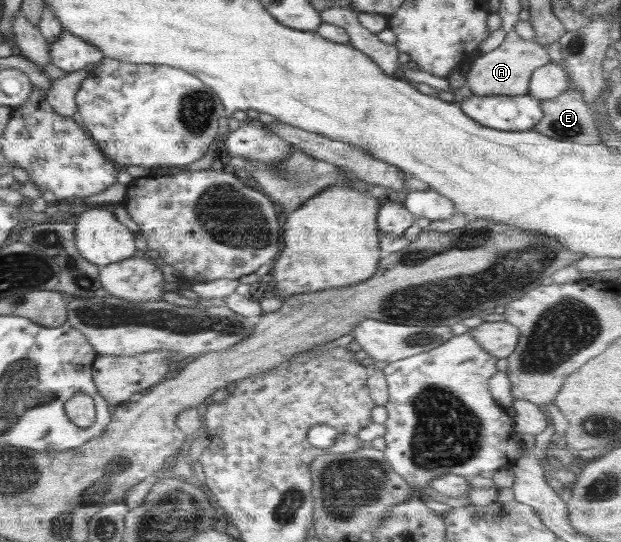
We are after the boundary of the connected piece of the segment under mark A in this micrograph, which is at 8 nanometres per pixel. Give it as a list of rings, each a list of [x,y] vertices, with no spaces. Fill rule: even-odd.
[[[511,30],[507,32],[503,42],[488,53],[479,54],[469,62],[466,72],[466,86],[474,95],[489,97],[505,95],[507,97],[519,97],[527,95],[532,74],[542,65],[550,62],[549,53],[543,45],[537,41],[521,38]]]

